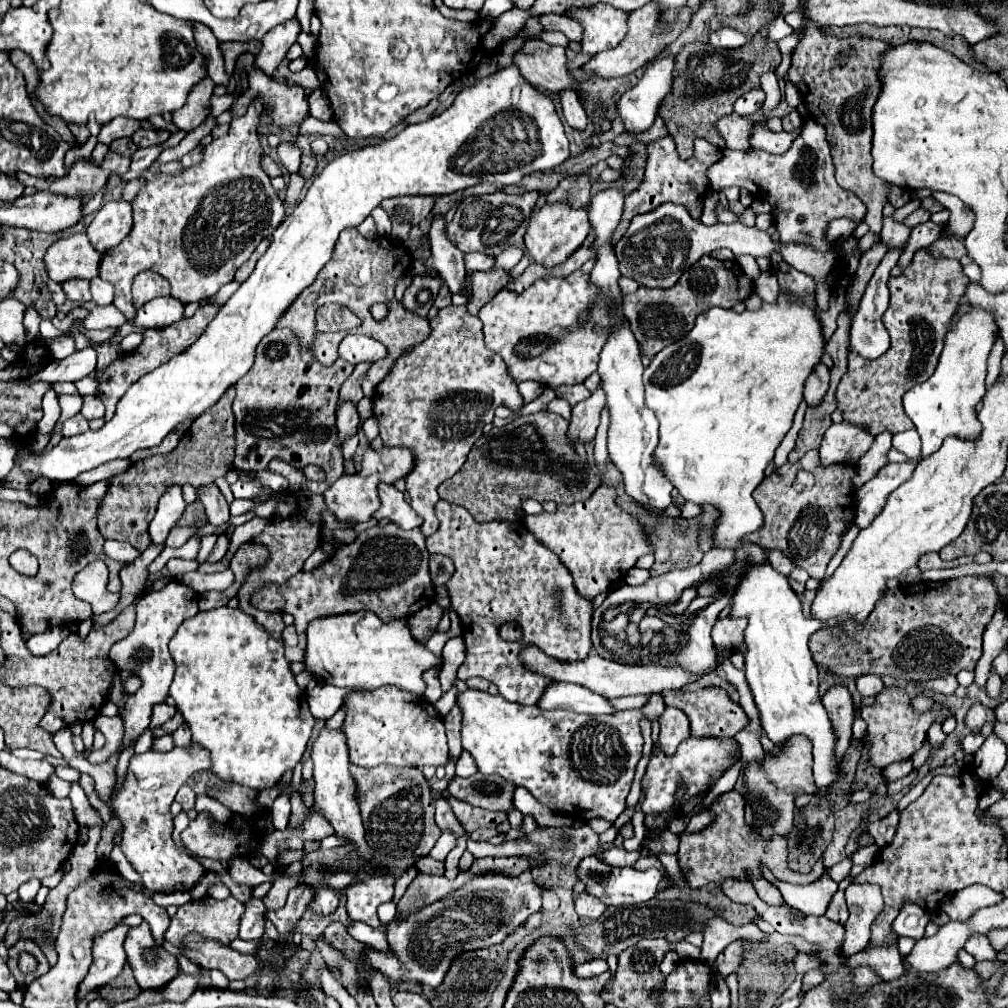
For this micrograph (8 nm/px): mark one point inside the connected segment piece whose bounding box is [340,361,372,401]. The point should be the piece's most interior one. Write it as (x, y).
(352, 389)

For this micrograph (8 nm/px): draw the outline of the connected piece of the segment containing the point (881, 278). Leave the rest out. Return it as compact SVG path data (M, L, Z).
M892 247L892 249L886 251L884 259L880 261L878 269L874 271L874 277L870 279L870 283L864 291L862 307L858 309L858 319L854 319L854 327L850 329L850 349L860 353L866 359L876 359L876 357L884 355L886 349L890 347L890 335L888 335L886 327L882 325L882 313L888 307L888 287L886 287L886 283L890 279L890 269L898 265L898 259L900 259L902 253L904 253L904 247Z

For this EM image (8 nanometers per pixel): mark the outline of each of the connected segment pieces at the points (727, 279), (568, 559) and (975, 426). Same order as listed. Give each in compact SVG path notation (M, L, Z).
M702 257L690 269L682 273L678 283L670 289L648 289L638 287L634 293L624 295L622 311L630 321L630 329L640 345L640 353L654 357L658 351L684 339L686 333L694 327L698 313L710 307L730 309L734 303L744 301L752 293L752 283L746 279L746 273L738 267L736 261L718 261L712 257Z
M602 485L586 501L558 505L554 513L542 511L538 515L524 517L528 531L542 539L542 543L546 543L562 559L562 563L566 563L574 575L578 593L586 595L588 599L594 599L598 593L608 591L608 587L616 579L624 577L642 555L652 551L638 521L630 513L622 511L614 499L616 489Z
M970 305L970 311L954 317L934 375L904 395L906 415L912 419L922 439L922 457L938 451L948 435L958 435L964 439L976 439L980 435L982 427L976 419L976 403L986 393L986 361L996 343L998 331L994 313L986 309L982 311L978 305Z

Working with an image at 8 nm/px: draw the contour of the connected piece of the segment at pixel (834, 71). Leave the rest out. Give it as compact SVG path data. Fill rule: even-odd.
M806 21L804 35L792 53L792 65L786 73L786 81L790 81L800 93L802 103L806 105L808 117L824 125L826 141L830 143L832 161L836 167L836 181L846 191L858 195L858 199L866 205L864 223L870 227L870 233L876 235L876 243L880 243L880 227L882 227L882 207L886 203L886 195L890 185L878 179L872 173L872 109L878 101L882 83L878 79L880 57L890 49L890 43L870 37L848 37L838 39L822 31L820 23ZM844 49L854 49L846 63L840 63L838 57Z

